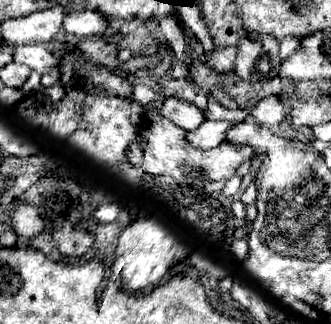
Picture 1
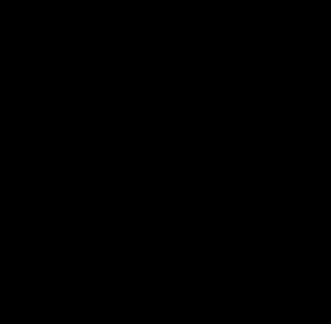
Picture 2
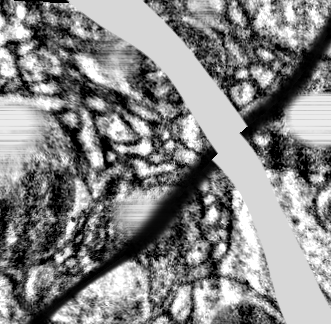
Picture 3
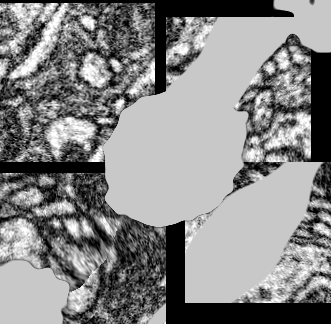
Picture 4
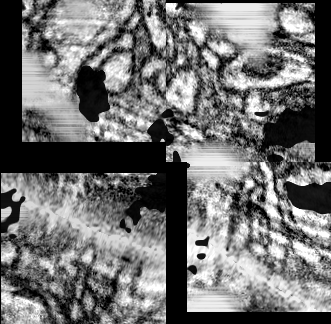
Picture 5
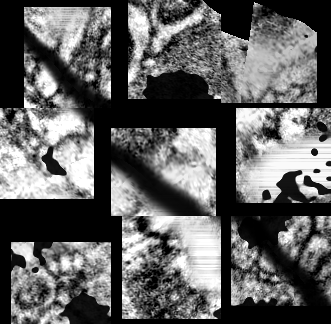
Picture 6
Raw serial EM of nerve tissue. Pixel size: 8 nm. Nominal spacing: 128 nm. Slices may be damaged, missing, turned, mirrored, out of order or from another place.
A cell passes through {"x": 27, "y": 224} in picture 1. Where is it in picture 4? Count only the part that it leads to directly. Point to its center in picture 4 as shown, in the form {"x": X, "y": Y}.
{"x": 33, "y": 195}

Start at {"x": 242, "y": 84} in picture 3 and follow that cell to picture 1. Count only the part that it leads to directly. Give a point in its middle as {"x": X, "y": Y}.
{"x": 183, "y": 114}

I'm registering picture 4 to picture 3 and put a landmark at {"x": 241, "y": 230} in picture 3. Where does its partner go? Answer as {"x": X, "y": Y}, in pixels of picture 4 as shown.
{"x": 308, "y": 247}

